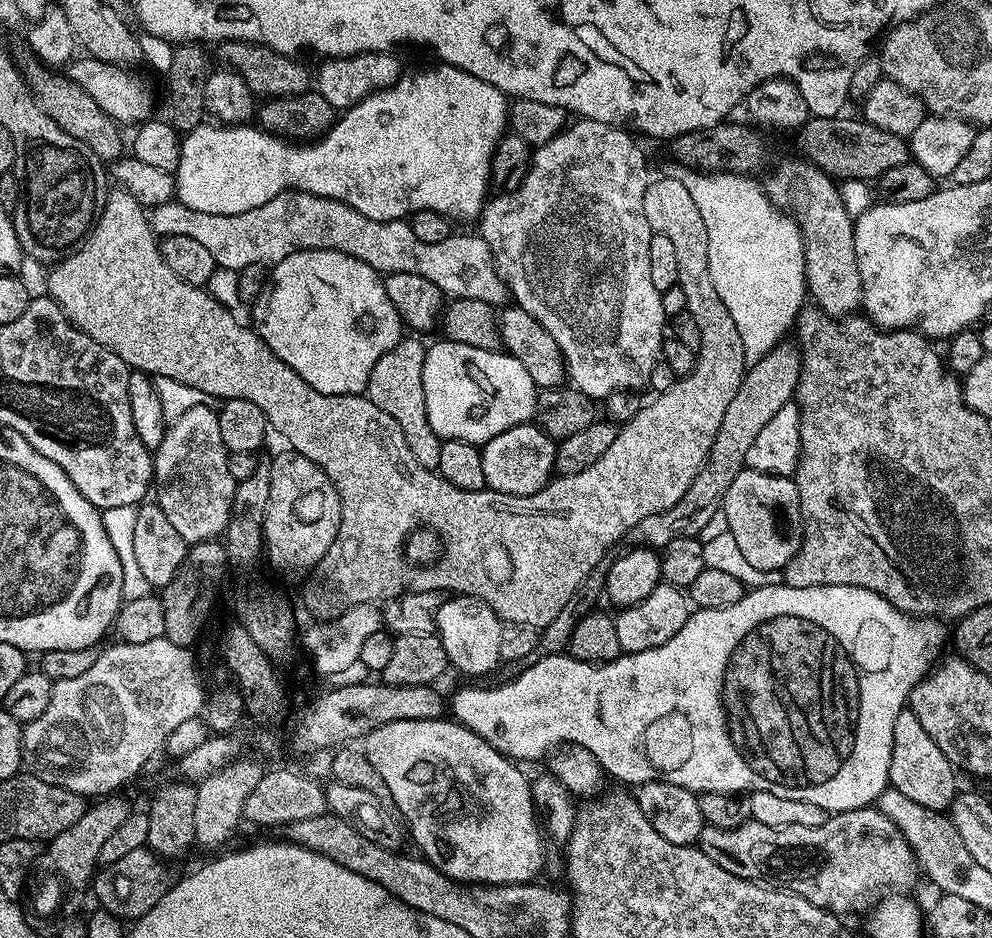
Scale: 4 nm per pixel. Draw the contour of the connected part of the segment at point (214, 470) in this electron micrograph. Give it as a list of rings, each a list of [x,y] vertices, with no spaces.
[[[207,403],[189,405],[180,415],[165,427],[164,437],[154,450],[154,488],[160,491],[154,496],[155,503],[170,518],[174,530],[190,546],[207,540],[215,540],[225,535],[225,528],[232,514],[235,490],[238,481],[230,474],[228,447],[222,440],[222,430],[218,430],[218,412],[215,407],[207,408]]]

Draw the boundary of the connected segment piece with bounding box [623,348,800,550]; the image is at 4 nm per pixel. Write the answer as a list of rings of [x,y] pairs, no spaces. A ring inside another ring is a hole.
[[[774,349],[762,361],[747,369],[742,386],[722,416],[718,434],[715,435],[703,466],[682,498],[678,498],[678,502],[674,502],[674,506],[662,514],[650,514],[650,518],[642,518],[642,522],[638,522],[638,526],[634,526],[624,536],[625,545],[660,550],[664,545],[674,542],[674,538],[701,535],[700,532],[713,520],[715,514],[717,517],[730,483],[745,467],[745,454],[750,443],[754,442],[762,427],[778,414],[782,406],[791,403],[795,395],[800,377],[799,355],[795,351],[782,349]]]

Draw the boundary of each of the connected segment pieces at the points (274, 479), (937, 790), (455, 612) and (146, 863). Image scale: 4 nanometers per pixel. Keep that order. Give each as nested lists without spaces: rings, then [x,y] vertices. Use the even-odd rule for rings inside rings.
[[[291,450],[270,460],[270,496],[266,506],[264,540],[276,560],[292,568],[311,569],[334,542],[340,525],[338,490],[310,458]]]
[[[905,710],[894,718],[894,742],[892,743],[892,757],[890,758],[890,770],[888,779],[893,787],[899,789],[908,798],[914,798],[916,802],[927,808],[944,810],[951,805],[956,789],[956,776],[954,765],[938,750],[934,738],[926,732],[922,722],[915,713]]]
[[[458,594],[447,599],[436,615],[436,632],[448,655],[449,665],[474,676],[490,672],[501,663],[503,629],[500,616],[494,614],[486,602],[475,600],[473,596]]]
[[[145,846],[133,850],[131,854],[125,854],[118,858],[118,862],[97,871],[94,876],[94,895],[99,907],[128,922],[139,921],[140,916],[146,914],[146,910],[159,908],[161,900],[174,888],[174,875],[172,876],[171,870],[162,861],[164,860],[152,848]]]

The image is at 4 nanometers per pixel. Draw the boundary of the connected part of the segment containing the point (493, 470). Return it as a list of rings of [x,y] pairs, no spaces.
[[[529,422],[490,438],[480,448],[480,457],[482,474],[486,474],[486,485],[491,491],[525,496],[548,484],[554,472],[556,444],[535,423]]]

